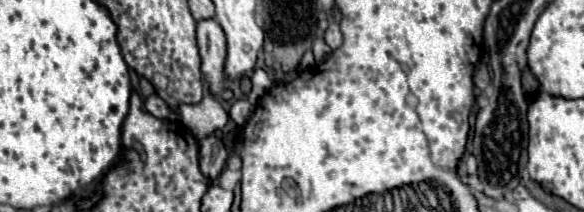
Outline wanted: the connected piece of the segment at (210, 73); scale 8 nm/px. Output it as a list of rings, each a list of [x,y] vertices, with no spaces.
[[[215,18],[197,22],[197,46],[199,46],[199,54],[201,54],[201,70],[209,84],[209,90],[213,94],[231,98],[231,92],[221,88],[221,84],[225,80],[223,62],[225,62],[227,48],[225,48],[223,28],[219,26],[219,22]]]

